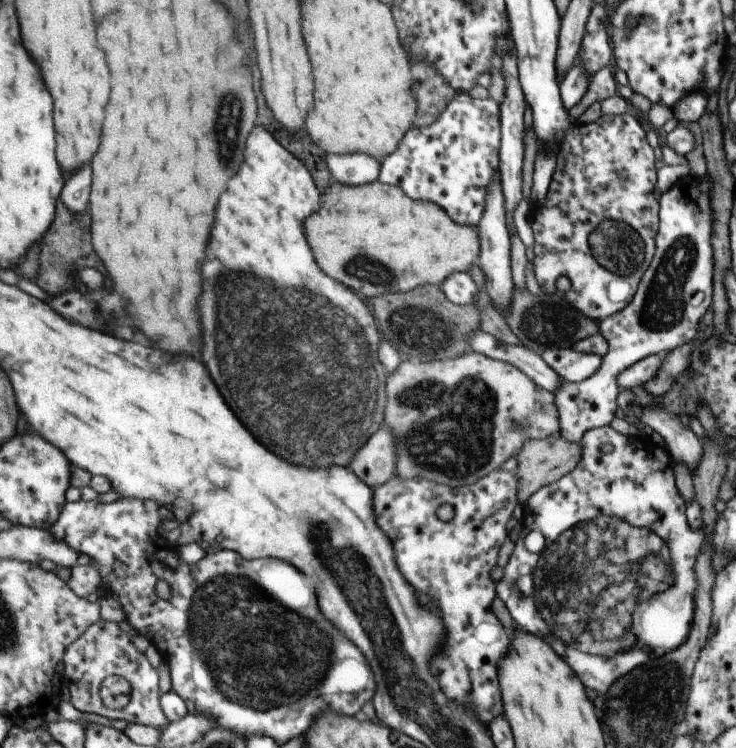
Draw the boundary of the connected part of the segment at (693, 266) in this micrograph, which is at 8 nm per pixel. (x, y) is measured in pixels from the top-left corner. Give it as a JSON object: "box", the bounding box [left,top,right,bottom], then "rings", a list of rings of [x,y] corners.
{"box":[554,175,714,443],"rings":[[[704,175],[699,178],[684,176],[675,181],[663,194],[661,194],[661,197],[659,198],[659,232],[654,236],[655,250],[647,270],[642,274],[641,284],[638,285],[637,292],[634,294],[633,300],[626,306],[625,309],[621,309],[618,313],[612,314],[611,317],[607,317],[599,321],[596,331],[606,340],[608,346],[607,352],[602,356],[600,367],[589,378],[586,378],[581,382],[572,383],[561,380],[558,390],[554,390],[554,402],[558,411],[559,422],[559,430],[557,435],[561,436],[561,438],[565,439],[567,442],[581,443],[582,436],[587,432],[587,430],[609,426],[610,422],[614,420],[615,410],[617,410],[615,398],[617,398],[617,394],[619,393],[617,377],[619,377],[622,370],[629,369],[631,365],[634,365],[637,361],[641,361],[642,358],[657,354],[667,355],[670,350],[677,349],[678,346],[684,345],[695,338],[695,332],[697,332],[697,330],[695,330],[695,328],[697,328],[697,322],[699,322],[699,318],[707,312],[707,308],[709,308],[712,303],[714,250],[712,249],[711,244],[711,233],[714,233],[714,215],[712,214],[712,208],[710,205],[710,188],[712,187],[712,182],[708,182],[709,178],[709,175]]]}

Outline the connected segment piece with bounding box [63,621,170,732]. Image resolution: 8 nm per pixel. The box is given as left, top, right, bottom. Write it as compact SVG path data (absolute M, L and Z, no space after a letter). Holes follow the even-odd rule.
M96 622L82 637L67 649L63 660L64 681L69 682L66 698L81 712L95 713L107 719L123 719L129 723L142 723L165 732L170 720L162 707L162 693L159 690L159 672L151 666L130 636L121 630L116 622ZM111 675L124 676L132 686L131 702L122 709L109 708L102 699L101 685Z

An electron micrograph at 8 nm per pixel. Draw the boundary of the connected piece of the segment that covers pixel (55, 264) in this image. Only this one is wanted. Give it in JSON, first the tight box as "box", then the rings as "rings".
{"box":[34,200,101,295],"rings":[[[63,200],[59,202],[58,216],[54,220],[49,233],[39,242],[40,254],[38,273],[34,278],[35,284],[49,295],[58,295],[65,289],[72,287],[74,283],[70,278],[70,270],[73,267],[91,266],[101,268],[101,260],[93,248],[91,242],[91,214],[75,214],[69,208],[65,208]]]}

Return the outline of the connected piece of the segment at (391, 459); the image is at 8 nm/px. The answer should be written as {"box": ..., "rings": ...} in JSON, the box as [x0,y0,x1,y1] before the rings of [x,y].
{"box":[347,426,396,487],"rings":[[[382,426],[359,447],[347,468],[368,487],[381,486],[394,474],[396,460],[393,431]]]}

